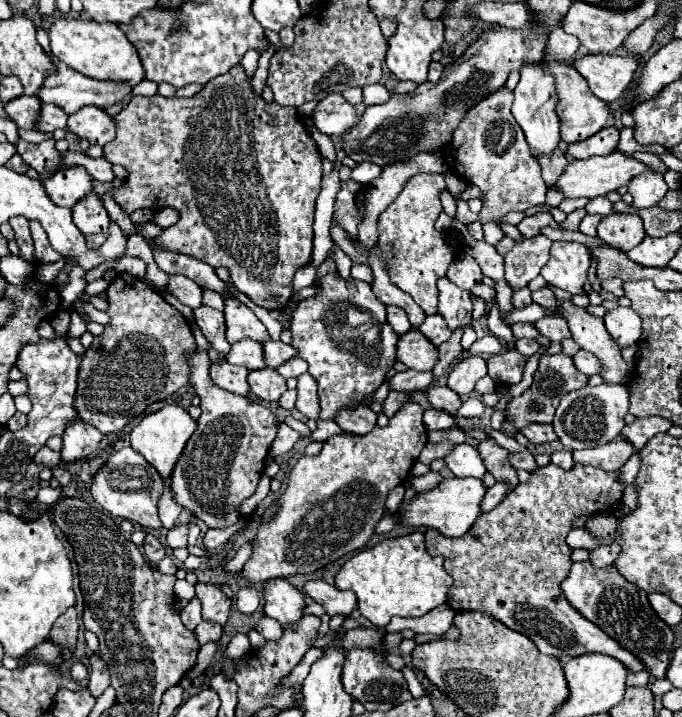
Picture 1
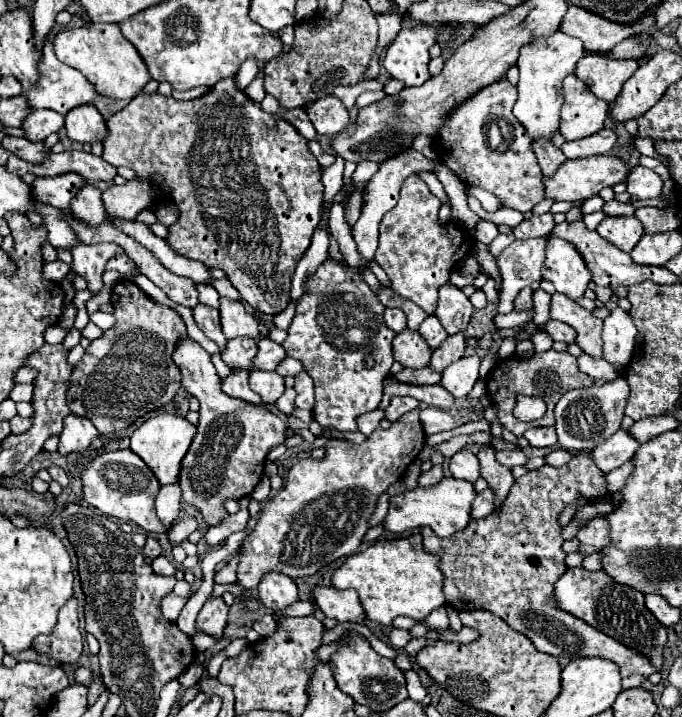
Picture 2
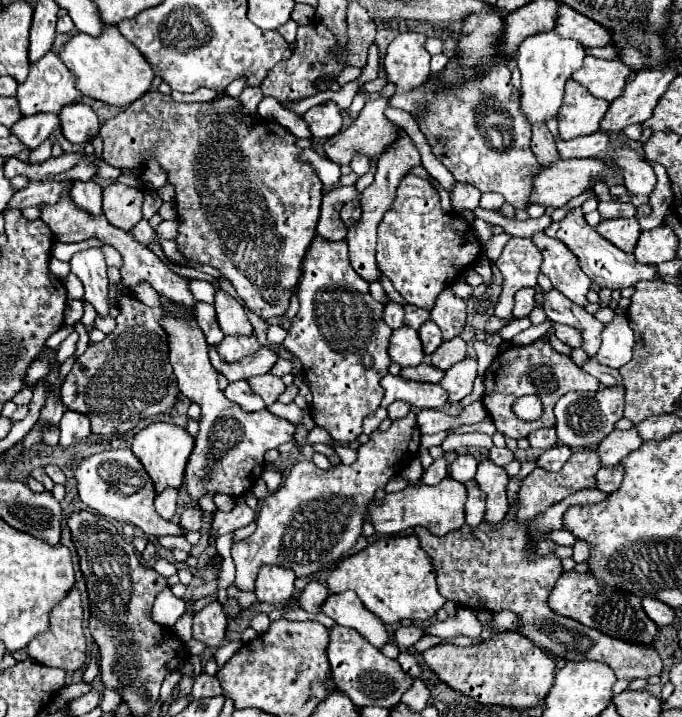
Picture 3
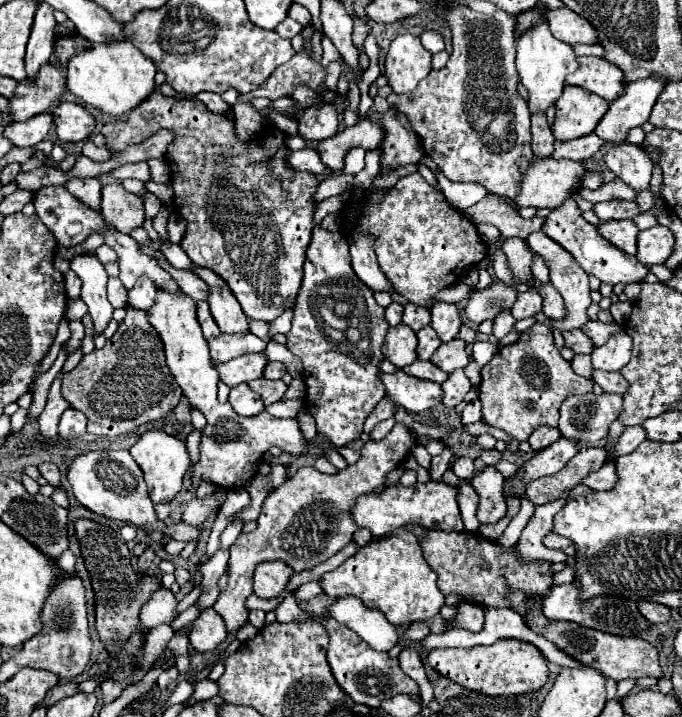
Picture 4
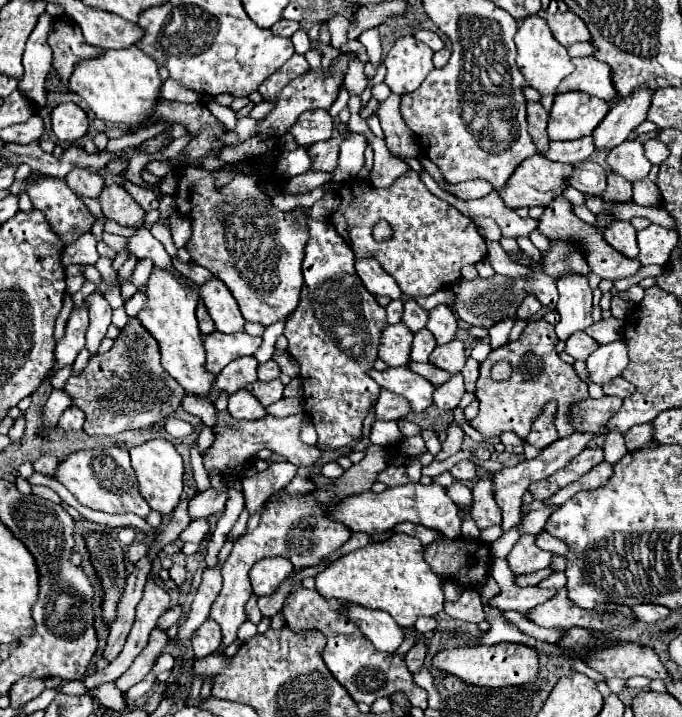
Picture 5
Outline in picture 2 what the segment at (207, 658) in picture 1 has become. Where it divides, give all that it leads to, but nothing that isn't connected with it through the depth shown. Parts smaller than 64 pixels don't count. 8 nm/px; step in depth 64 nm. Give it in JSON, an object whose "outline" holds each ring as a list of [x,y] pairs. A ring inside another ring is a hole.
{"outline":[[[192,664],[178,680],[180,680],[180,684],[184,688],[190,688],[190,686],[194,686],[202,678],[202,674],[204,674],[204,664]]]}

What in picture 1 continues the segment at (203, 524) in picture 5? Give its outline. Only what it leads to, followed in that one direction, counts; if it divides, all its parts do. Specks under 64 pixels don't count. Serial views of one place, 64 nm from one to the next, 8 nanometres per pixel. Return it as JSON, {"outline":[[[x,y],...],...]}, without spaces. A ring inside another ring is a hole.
{"outline":[[[122,448],[120,452],[112,454],[94,476],[92,496],[112,516],[132,520],[144,528],[162,528],[162,522],[158,518],[158,502],[162,498],[164,484],[166,480],[158,474],[154,466],[146,462],[142,454],[138,454],[134,448]]]}

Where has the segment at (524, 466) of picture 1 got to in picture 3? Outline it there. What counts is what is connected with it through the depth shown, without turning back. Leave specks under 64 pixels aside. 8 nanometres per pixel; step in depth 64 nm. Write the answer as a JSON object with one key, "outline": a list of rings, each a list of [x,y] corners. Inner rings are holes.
{"outline":[[[492,446],[492,448],[488,450],[488,456],[490,456],[492,462],[498,464],[498,466],[506,466],[506,464],[510,464],[510,462],[516,460],[516,458],[514,458],[514,452],[512,452],[510,448],[496,448],[496,446]]]}

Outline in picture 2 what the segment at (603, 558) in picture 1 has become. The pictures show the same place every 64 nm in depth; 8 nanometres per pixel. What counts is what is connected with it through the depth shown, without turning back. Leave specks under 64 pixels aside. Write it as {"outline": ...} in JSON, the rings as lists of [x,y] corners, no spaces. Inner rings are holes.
{"outline":[[[592,552],[590,556],[586,556],[584,558],[584,562],[582,562],[582,566],[586,568],[586,570],[602,570],[602,552]]]}

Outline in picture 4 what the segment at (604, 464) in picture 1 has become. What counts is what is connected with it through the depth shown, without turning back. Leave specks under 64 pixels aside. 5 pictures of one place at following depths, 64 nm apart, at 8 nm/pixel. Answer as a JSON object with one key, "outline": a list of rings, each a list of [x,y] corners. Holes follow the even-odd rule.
{"outline":[[[628,426],[620,438],[614,442],[614,446],[610,448],[610,460],[616,460],[618,456],[624,456],[624,454],[630,454],[634,452],[642,442],[646,440],[646,434],[644,434],[644,428],[642,426]]]}

